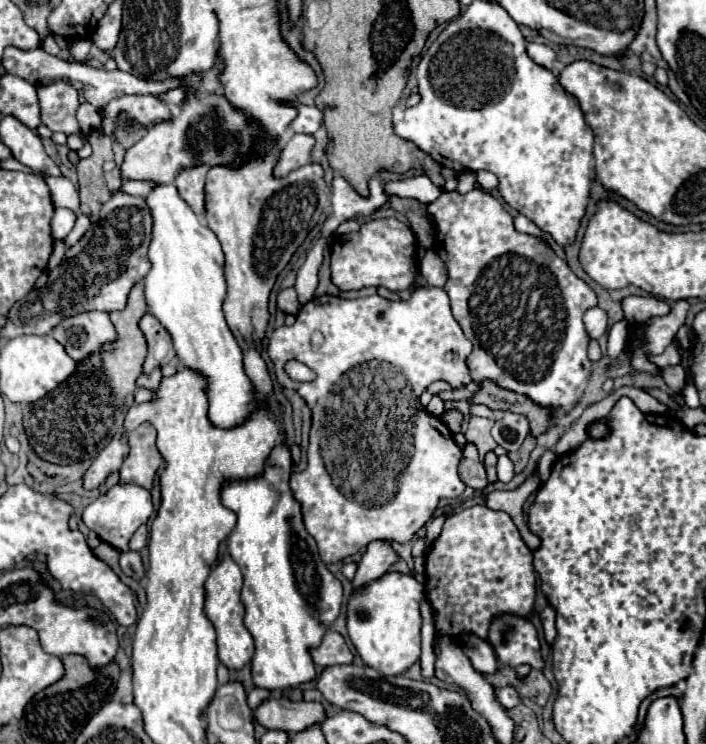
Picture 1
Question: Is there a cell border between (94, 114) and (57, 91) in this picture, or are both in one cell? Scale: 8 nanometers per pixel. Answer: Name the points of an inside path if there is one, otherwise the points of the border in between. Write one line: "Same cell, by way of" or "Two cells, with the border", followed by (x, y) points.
Two cells, with the border (80, 104), (79, 109), (76, 113), (76, 117), (79, 126), (81, 127), (82, 135)

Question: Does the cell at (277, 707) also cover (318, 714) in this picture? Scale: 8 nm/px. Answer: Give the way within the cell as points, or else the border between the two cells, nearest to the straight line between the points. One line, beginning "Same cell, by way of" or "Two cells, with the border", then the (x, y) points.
Same cell, by way of (295, 712)

